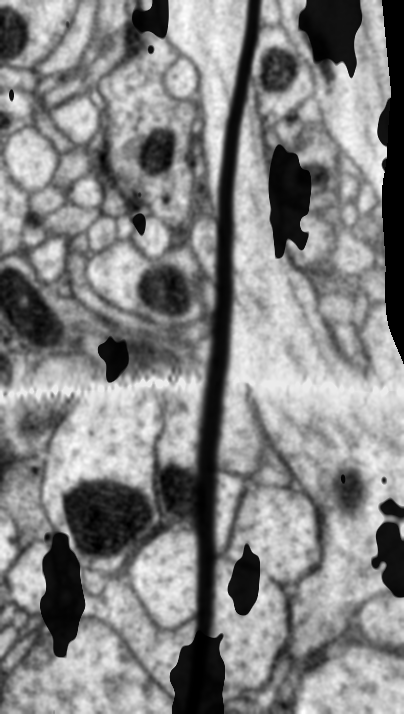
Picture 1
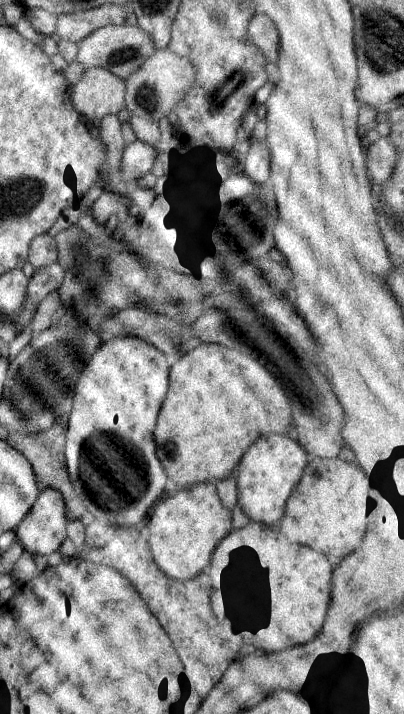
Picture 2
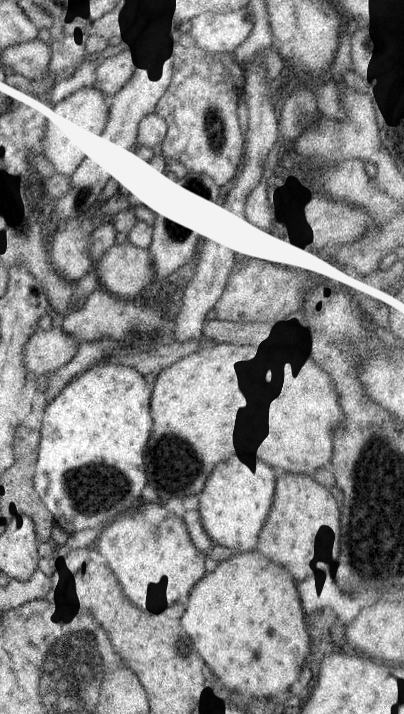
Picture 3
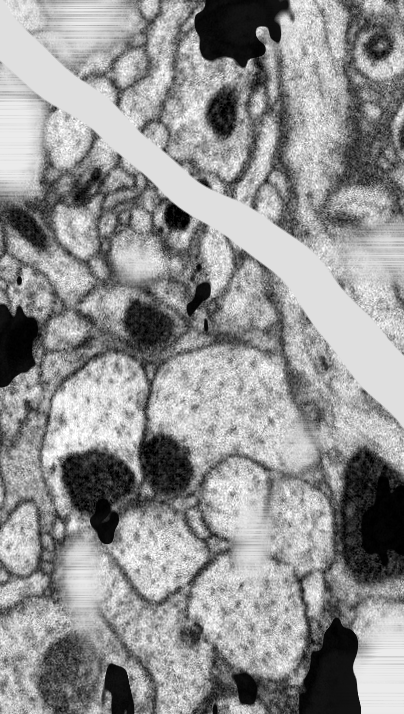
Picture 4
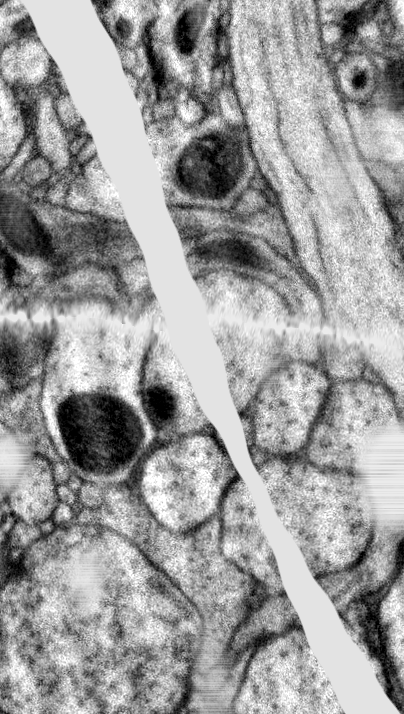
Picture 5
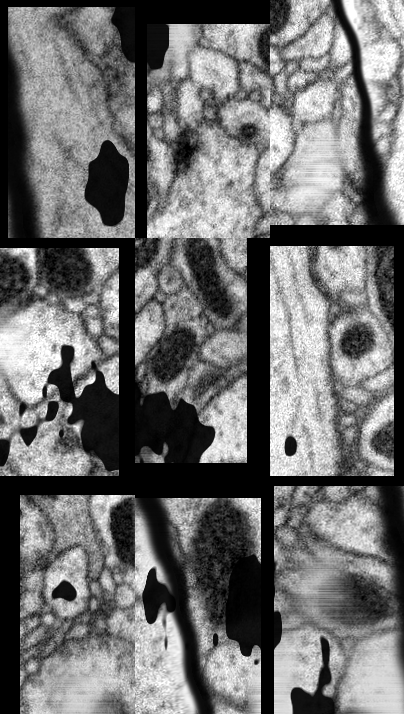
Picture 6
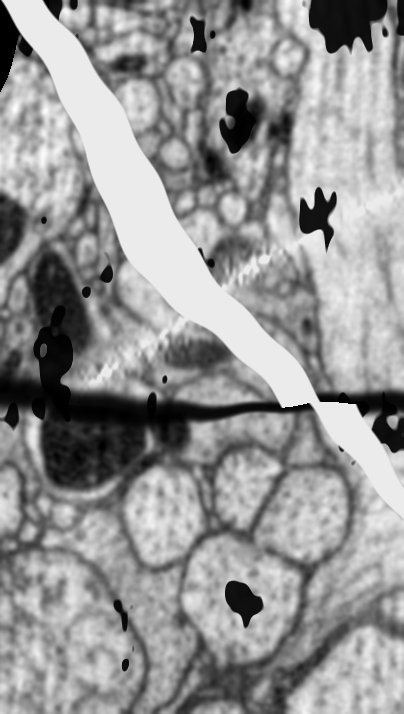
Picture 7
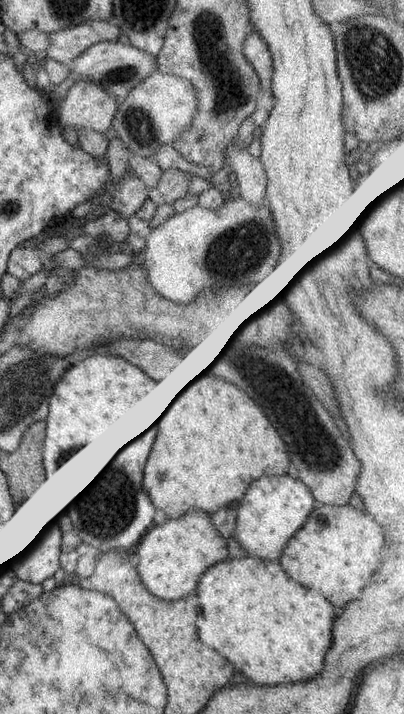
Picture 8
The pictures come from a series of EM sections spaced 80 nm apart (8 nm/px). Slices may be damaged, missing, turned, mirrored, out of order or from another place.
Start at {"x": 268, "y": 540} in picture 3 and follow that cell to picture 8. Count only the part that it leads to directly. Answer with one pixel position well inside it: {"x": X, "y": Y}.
{"x": 333, "y": 557}

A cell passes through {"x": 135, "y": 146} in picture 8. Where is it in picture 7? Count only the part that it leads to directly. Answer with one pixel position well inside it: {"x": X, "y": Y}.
{"x": 185, "y": 80}

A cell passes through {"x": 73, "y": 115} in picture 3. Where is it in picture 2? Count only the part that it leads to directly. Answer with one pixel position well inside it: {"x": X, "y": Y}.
{"x": 97, "y": 94}

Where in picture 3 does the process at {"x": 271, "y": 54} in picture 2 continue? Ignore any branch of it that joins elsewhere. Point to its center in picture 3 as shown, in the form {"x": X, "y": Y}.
{"x": 216, "y": 32}

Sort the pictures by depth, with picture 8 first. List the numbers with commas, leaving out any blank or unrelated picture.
8, 2, 5, 7, 1, 6, 4, 3

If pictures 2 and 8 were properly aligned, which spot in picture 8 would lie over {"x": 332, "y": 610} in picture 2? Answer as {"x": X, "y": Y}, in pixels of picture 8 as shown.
{"x": 332, "y": 655}

